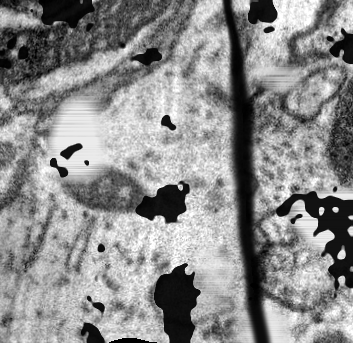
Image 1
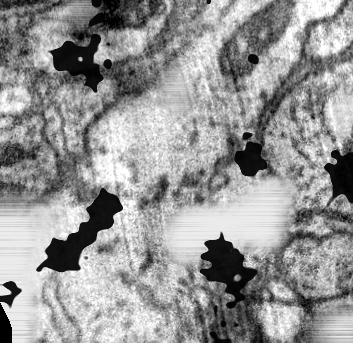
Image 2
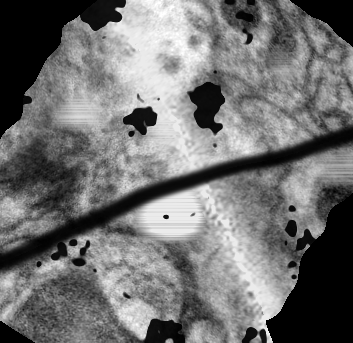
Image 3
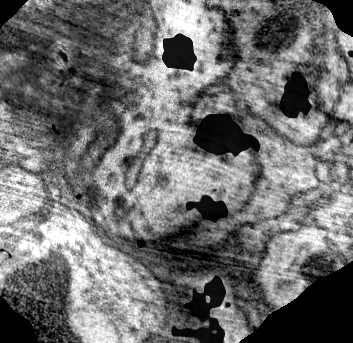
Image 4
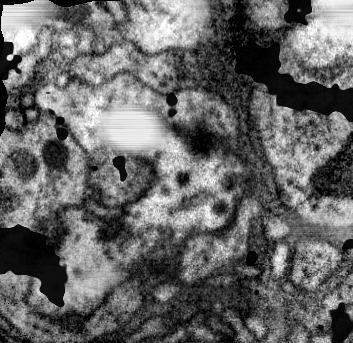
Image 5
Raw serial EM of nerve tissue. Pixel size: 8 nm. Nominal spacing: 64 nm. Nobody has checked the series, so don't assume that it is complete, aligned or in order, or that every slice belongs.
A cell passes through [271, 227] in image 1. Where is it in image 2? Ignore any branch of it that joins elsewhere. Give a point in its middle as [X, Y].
[319, 224]

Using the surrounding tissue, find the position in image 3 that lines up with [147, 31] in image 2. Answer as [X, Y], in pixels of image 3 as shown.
[304, 200]

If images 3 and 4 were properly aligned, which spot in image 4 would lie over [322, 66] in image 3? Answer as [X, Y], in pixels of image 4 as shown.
[349, 105]

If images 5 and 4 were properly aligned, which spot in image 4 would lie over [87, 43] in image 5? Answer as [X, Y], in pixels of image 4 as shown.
[326, 210]

